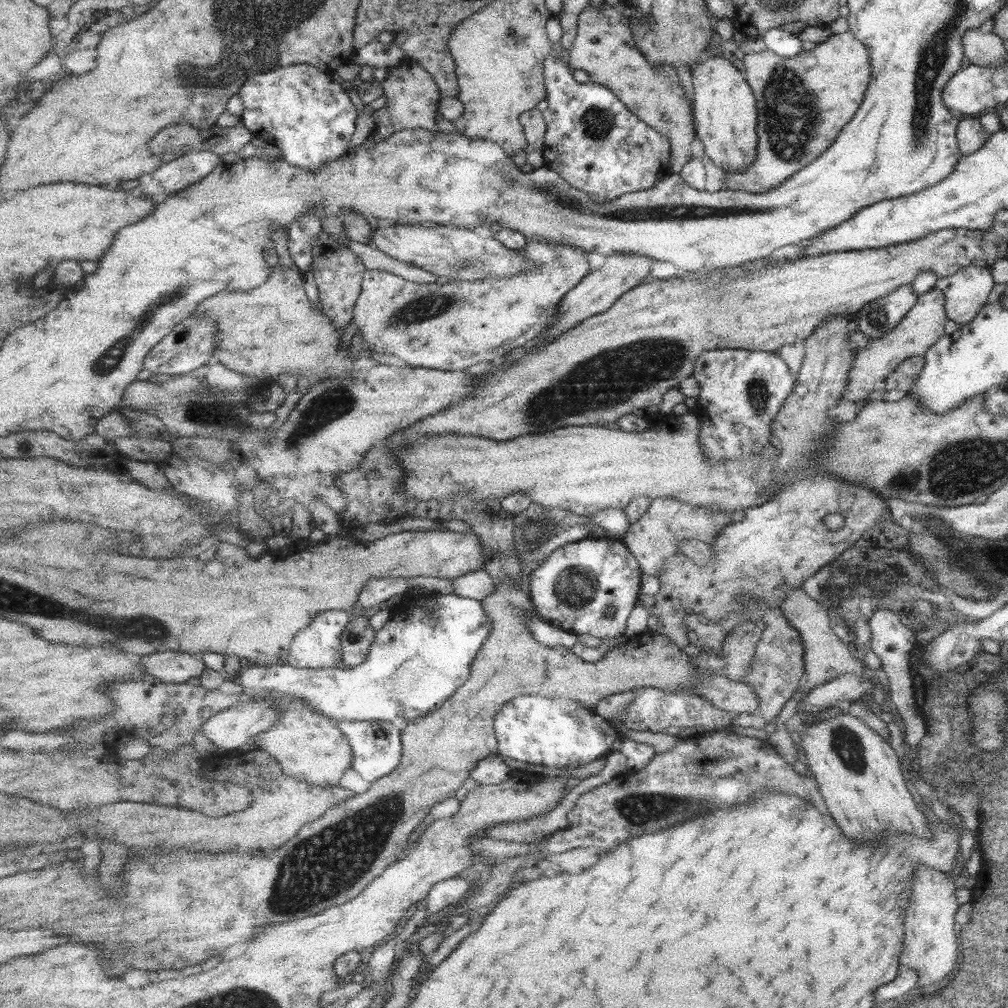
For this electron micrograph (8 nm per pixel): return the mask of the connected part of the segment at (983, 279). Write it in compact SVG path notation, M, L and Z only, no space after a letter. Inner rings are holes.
M963 266L951 276L936 279L934 288L943 293L946 318L960 326L977 314L994 283L987 267Z

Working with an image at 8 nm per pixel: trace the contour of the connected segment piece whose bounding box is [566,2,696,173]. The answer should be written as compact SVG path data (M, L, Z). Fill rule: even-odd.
M605 2L598 7L583 9L578 20L577 38L566 54L569 65L573 70L588 72L592 82L613 90L640 119L668 138L672 142L671 170L680 173L692 159L691 144L696 134L694 111L693 108L691 111L675 67L667 63L651 64L643 55L630 27L633 17L642 17L642 12L625 3L613 6Z

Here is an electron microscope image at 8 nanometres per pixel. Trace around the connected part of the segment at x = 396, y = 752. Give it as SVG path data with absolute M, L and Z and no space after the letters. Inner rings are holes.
M346 720L337 722L336 725L345 733L351 746L353 746L354 760L352 768L367 782L373 783L379 778L393 773L402 764L402 730L399 730L392 722Z

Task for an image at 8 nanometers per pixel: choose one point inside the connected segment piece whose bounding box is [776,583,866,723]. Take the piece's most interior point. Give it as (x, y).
(823, 651)

